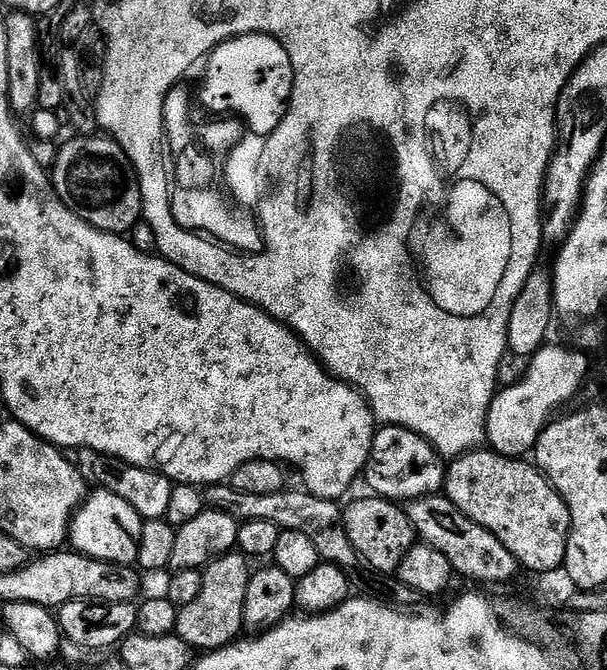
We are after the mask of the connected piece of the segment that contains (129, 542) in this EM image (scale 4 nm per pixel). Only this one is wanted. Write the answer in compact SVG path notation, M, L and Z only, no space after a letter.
M96 490L81 505L74 518L70 529L70 544L82 556L132 566L139 558L144 524L144 519L136 513L134 506L130 506L130 502L122 502L122 498L113 492Z

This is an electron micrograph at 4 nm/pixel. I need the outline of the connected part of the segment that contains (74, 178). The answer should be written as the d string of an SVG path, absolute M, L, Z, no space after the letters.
M76 134L73 140L59 145L56 165L50 169L52 187L58 198L78 218L103 232L131 233L135 224L141 223L144 199L140 179L126 150L114 137L107 134Z

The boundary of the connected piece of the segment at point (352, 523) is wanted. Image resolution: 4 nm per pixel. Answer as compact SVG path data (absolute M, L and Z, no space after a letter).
M367 494L361 500L343 509L346 534L357 552L359 559L375 573L392 574L399 569L402 558L417 543L416 529L413 528L407 511L399 503L382 496Z

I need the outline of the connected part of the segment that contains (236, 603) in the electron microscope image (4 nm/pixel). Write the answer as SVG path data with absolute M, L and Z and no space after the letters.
M229 554L221 556L219 560L213 560L207 568L203 569L202 594L194 598L190 606L178 611L175 635L179 636L189 648L219 650L237 643L238 637L245 631L244 611L250 577L247 563L249 564L249 561L243 555Z

